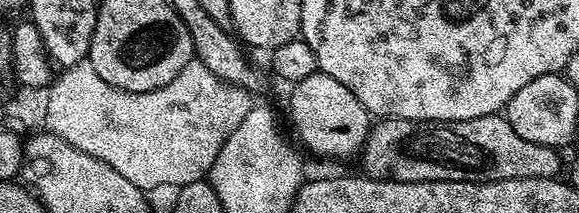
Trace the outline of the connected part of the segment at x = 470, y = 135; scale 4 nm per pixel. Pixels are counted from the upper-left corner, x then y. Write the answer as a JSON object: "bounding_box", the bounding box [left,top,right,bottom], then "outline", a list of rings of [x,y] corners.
{"bounding_box":[360,114,562,182],"outline":[[[495,114],[464,122],[392,120],[382,118],[371,127],[360,161],[365,175],[396,182],[500,182],[512,178],[554,178],[562,160],[559,149],[527,142],[512,130],[505,115]]]}

